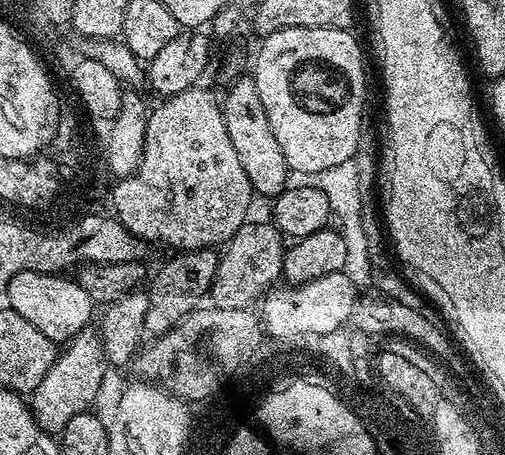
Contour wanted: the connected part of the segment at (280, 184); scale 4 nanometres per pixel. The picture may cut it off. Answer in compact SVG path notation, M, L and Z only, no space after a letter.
M244 74L230 85L227 97L221 100L225 128L232 139L233 148L237 150L238 161L245 170L246 177L252 183L254 191L261 197L274 198L286 188L285 156L281 154L281 146L277 146L277 138L269 128L269 118L265 118L265 106L261 106L261 98L257 94L257 86L250 75Z

